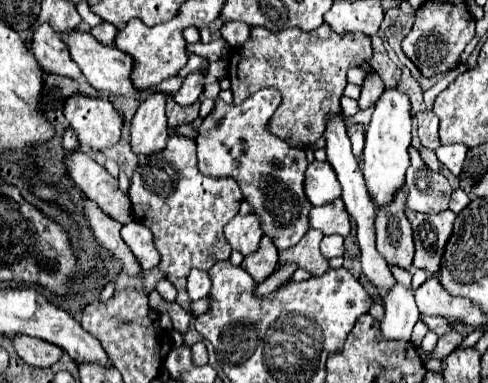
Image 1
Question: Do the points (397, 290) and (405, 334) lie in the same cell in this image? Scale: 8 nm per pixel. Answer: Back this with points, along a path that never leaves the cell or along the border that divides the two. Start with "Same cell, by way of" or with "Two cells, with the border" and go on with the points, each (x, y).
Same cell, by way of (400, 320), (404, 333)

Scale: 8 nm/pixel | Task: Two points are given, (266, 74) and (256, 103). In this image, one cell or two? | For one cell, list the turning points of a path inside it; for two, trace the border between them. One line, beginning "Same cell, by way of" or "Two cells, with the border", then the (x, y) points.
Two cells, with the border (232, 103), (234, 105), (242, 104), (251, 94), (258, 92), (261, 88), (276, 88), (281, 93), (282, 102), (269, 120), (267, 134), (277, 137)

